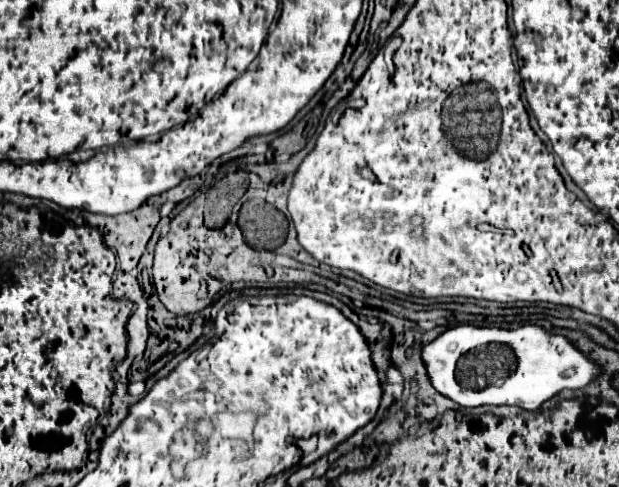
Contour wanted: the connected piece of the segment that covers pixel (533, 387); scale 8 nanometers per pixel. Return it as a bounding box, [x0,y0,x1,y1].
[420,325,600,411]

